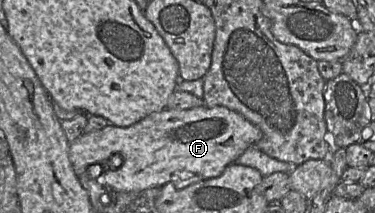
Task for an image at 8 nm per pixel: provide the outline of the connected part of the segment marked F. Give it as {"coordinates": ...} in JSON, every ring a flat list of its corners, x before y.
{"coordinates":[[201,106,188,110,164,108,127,127,109,124,100,130,83,133,70,143,69,161,77,177,86,172,90,165,102,165,104,171,95,180,115,192,141,191,162,187,167,183,182,189,221,175,227,166,235,163,237,158,246,149,254,146,261,137,262,132,256,125,241,114,223,106,213,108]]}

